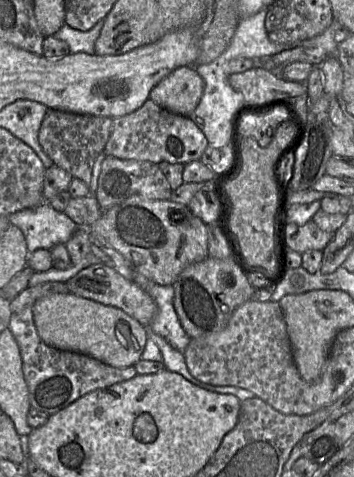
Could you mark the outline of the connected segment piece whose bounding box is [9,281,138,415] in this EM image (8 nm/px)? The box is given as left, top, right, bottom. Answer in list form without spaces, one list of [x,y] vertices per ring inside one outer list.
[[[45,282],[29,286],[10,302],[9,328],[13,333],[22,358],[23,374],[28,386],[31,407],[52,415],[67,407],[83,395],[115,383],[131,379],[138,373],[135,365],[114,367],[88,355],[60,350],[47,345],[39,336],[34,319],[35,302],[46,295],[69,292],[64,282]]]

